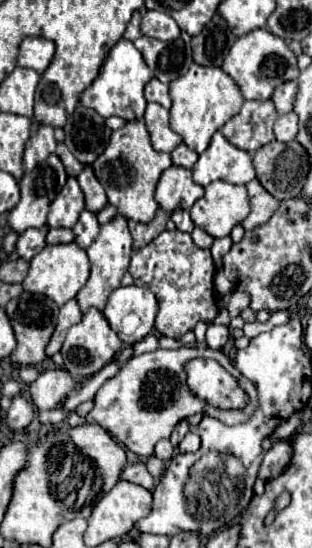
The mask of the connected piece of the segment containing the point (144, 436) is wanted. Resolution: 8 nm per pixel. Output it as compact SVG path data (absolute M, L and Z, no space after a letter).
M182 346L176 350L164 350L158 348L154 352L146 352L142 356L136 356L132 360L128 360L124 364L124 368L110 380L106 380L102 384L102 388L96 392L94 398L94 408L90 410L90 414L86 416L86 422L96 422L102 428L106 428L114 438L118 438L128 450L132 450L138 456L152 456L154 454L154 446L158 440L162 438L170 438L172 430L176 428L176 424L196 412L202 412L206 408L204 400L192 396L192 392L184 390L184 364L192 358L212 358L218 360L244 388L248 402L244 408L240 410L218 410L220 420L228 420L230 424L238 424L244 422L258 404L256 398L256 388L250 380L246 380L234 366L232 362L222 354L222 350L212 350L208 346Z

